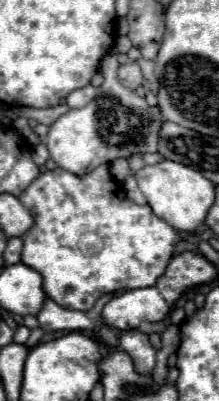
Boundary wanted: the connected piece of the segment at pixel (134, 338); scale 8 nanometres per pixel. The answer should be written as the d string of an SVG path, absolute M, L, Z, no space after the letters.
M132 329L132 331L124 331L120 335L120 347L134 359L136 371L138 373L152 373L156 361L156 349L152 347L150 339L146 333Z

